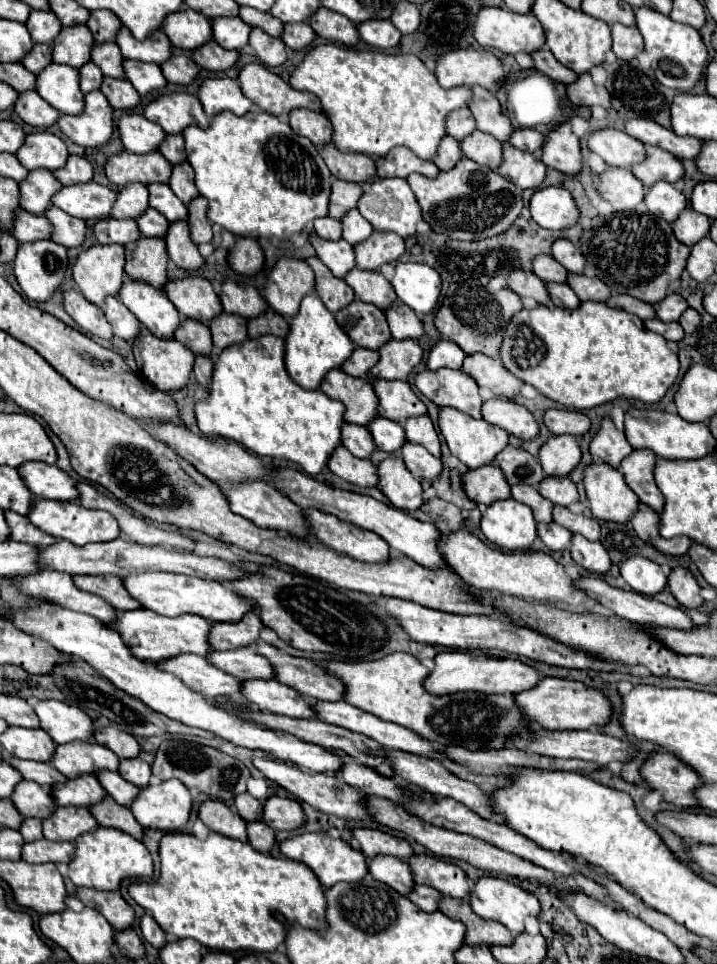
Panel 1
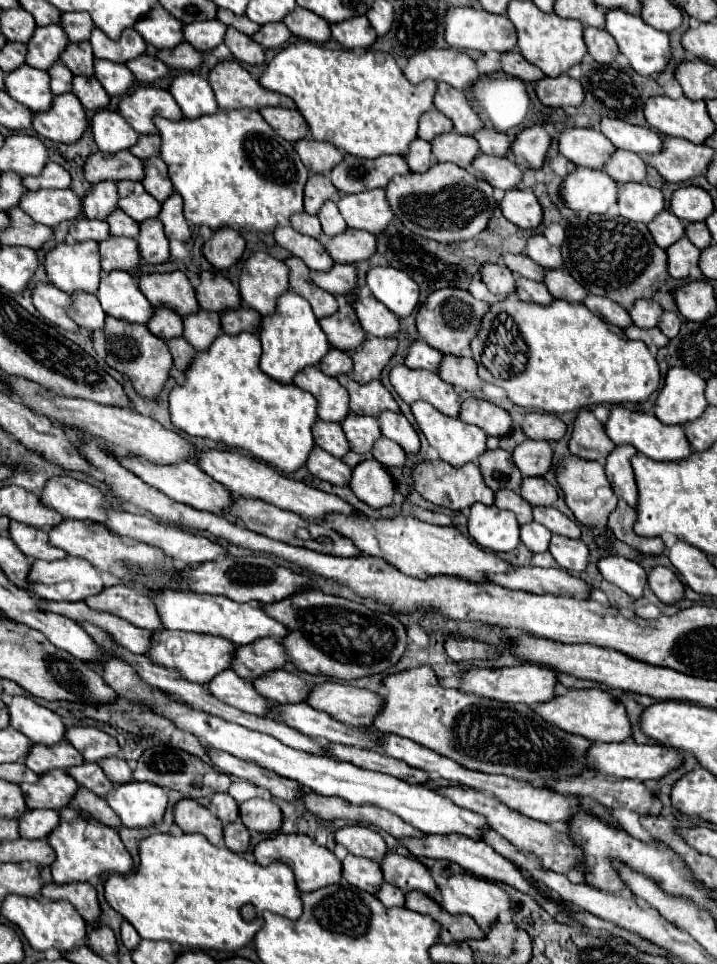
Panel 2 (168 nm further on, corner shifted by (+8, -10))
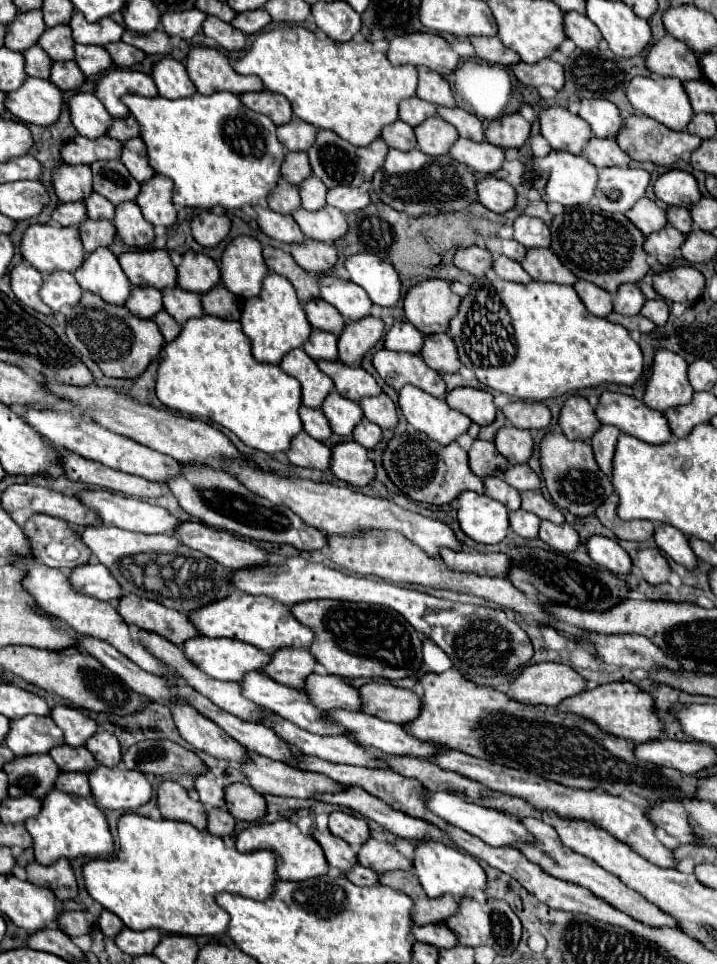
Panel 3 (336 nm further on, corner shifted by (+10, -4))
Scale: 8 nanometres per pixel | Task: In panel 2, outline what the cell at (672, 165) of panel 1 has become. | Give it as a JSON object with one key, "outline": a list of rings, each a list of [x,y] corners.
{"outline":[[[618,149],[604,169],[618,183],[646,183],[648,165],[638,153]]]}

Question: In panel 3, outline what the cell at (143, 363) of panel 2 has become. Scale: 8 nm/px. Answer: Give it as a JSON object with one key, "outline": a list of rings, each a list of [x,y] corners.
{"outline":[[[82,291],[80,301],[70,307],[66,315],[66,337],[70,341],[70,347],[76,351],[76,355],[92,359],[106,377],[128,377],[128,379],[138,377],[150,365],[150,361],[156,359],[156,355],[164,345],[164,337],[152,319],[140,319],[132,315],[128,309],[120,305],[110,305],[90,291]]]}

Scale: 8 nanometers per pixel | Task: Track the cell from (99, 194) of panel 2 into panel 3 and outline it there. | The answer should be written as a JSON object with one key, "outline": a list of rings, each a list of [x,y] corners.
{"outline":[[[60,163],[52,169],[52,185],[60,201],[82,201],[92,193],[92,171],[88,165]]]}

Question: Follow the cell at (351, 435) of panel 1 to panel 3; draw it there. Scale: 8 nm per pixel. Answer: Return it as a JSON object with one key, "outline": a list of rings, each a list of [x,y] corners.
{"outline":[[[302,405],[298,413],[300,413],[300,419],[302,419],[302,429],[310,437],[314,437],[318,441],[324,441],[324,439],[328,439],[332,435],[328,419],[324,417],[324,413],[320,409],[312,409],[312,407]]]}

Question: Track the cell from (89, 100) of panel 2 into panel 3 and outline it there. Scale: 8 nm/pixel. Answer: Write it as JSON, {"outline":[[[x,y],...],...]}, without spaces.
{"outline":[[[54,61],[50,67],[50,83],[62,91],[76,91],[84,83],[84,75],[74,61]]]}

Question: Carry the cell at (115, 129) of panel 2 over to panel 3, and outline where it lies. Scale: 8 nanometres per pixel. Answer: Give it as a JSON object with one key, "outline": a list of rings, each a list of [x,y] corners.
{"outline":[[[78,91],[68,99],[68,111],[72,125],[76,131],[88,139],[96,139],[106,135],[108,125],[112,123],[112,115],[100,105],[100,101],[92,93]]]}

